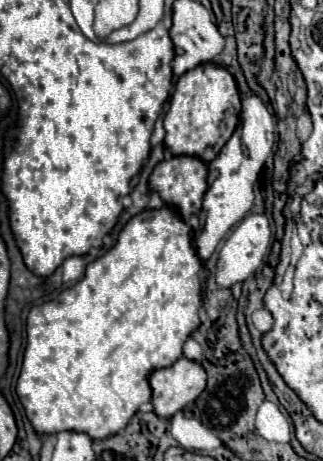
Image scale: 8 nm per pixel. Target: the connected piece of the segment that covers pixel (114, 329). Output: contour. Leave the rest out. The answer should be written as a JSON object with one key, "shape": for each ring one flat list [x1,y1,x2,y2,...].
{"shape":[[162,207,162,209,146,209,142,213,138,213,136,217,132,217,126,227,122,229,116,245,104,253,102,257,98,257,96,261,88,263,84,279,78,281,76,285,68,287,66,291,62,291,56,299,32,307,26,319,26,349,24,349,24,359,22,359,22,369,16,381,16,393,20,403,24,405,26,417,32,423,34,431,38,435,52,435,58,431,76,431,76,433,86,433,90,435,90,439,98,441,98,439,106,439,110,435,116,435,118,431,122,431,122,427,126,427,126,423,132,419,132,415,136,413,136,409,150,401,152,389,148,385,148,377,154,369,164,369,170,367,174,361,178,361,182,357,182,345,188,339,188,335,198,329,200,325,200,271,202,271,202,261,196,255,194,247,192,247,192,229,170,209,170,207]]}

